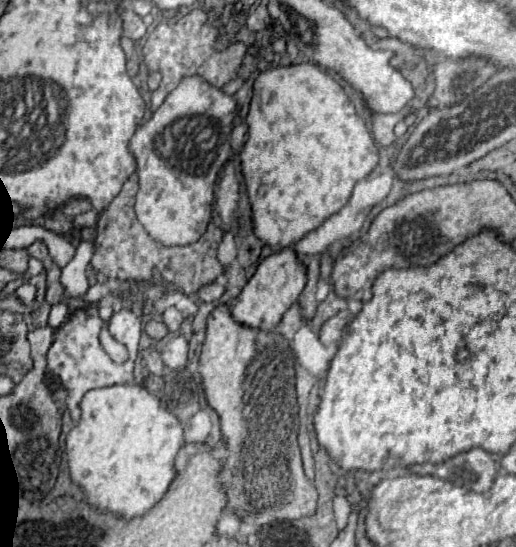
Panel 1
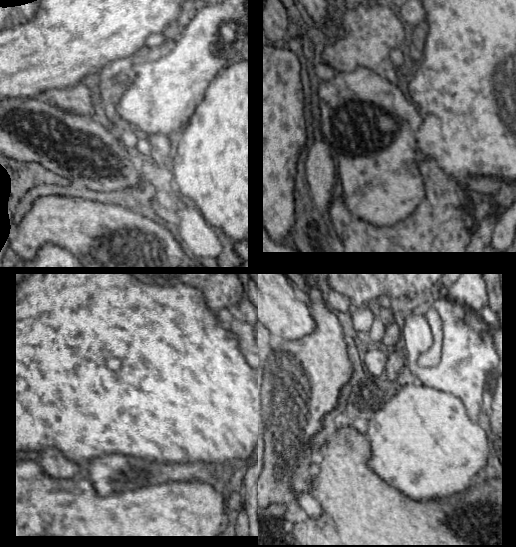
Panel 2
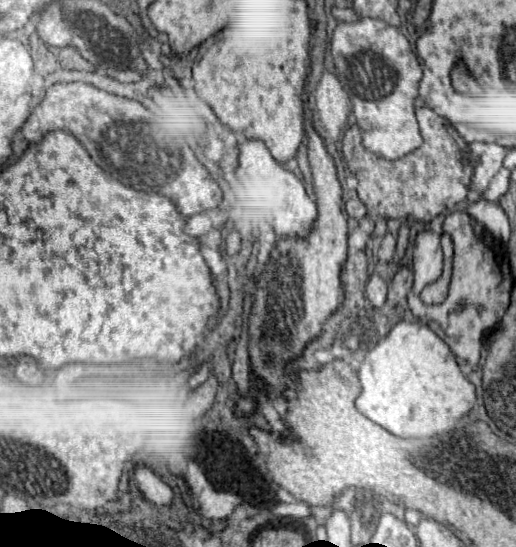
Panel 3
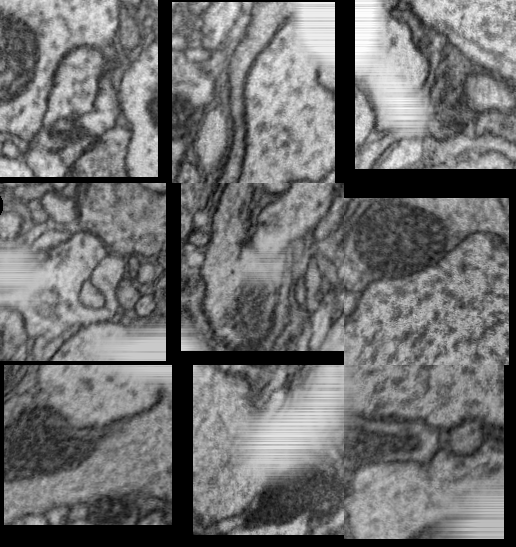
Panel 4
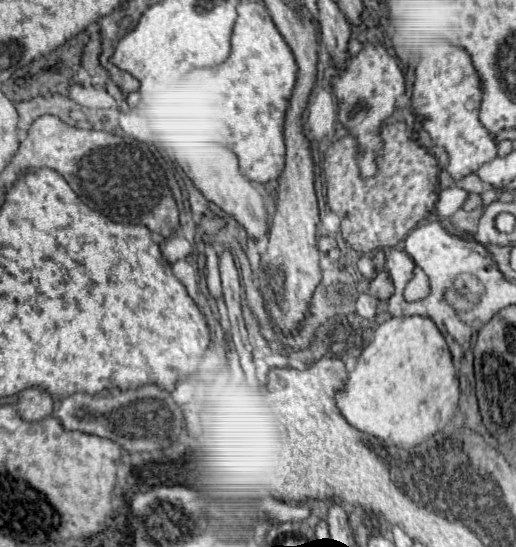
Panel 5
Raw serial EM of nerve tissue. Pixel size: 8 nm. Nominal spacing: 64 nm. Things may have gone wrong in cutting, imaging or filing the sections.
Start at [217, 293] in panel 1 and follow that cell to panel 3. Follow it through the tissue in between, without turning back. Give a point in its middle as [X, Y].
[355, 208]

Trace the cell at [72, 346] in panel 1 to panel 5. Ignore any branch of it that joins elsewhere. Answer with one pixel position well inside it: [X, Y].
[455, 268]

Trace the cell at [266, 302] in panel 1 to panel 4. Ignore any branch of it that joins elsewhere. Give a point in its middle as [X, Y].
[306, 201]

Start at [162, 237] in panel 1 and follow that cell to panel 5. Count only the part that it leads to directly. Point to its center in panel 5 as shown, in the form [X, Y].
[370, 87]

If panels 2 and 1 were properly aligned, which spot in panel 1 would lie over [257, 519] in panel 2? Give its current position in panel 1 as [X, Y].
[338, 528]

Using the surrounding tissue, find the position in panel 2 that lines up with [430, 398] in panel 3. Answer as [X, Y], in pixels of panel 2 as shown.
[440, 447]

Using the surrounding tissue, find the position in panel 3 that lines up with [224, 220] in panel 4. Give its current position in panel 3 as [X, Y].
[330, 183]

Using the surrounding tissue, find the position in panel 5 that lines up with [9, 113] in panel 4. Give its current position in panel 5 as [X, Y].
[510, 117]

